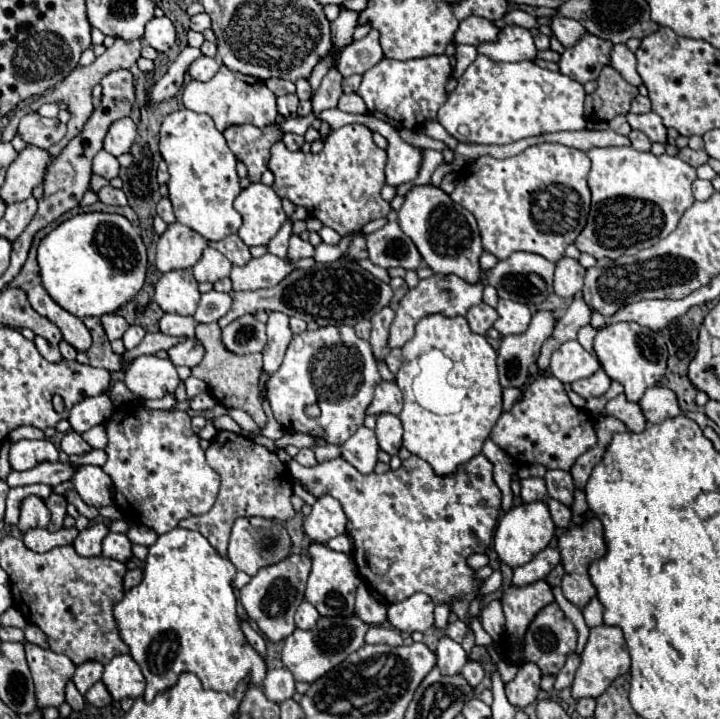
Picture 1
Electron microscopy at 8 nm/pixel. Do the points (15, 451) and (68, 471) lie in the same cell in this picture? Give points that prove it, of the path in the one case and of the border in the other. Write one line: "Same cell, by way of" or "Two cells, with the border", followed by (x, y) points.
Two cells, with the border (12, 470), (25, 471), (30, 470), (31, 468), (35, 468), (35, 466), (38, 466), (43, 462), (53, 463), (59, 461)

